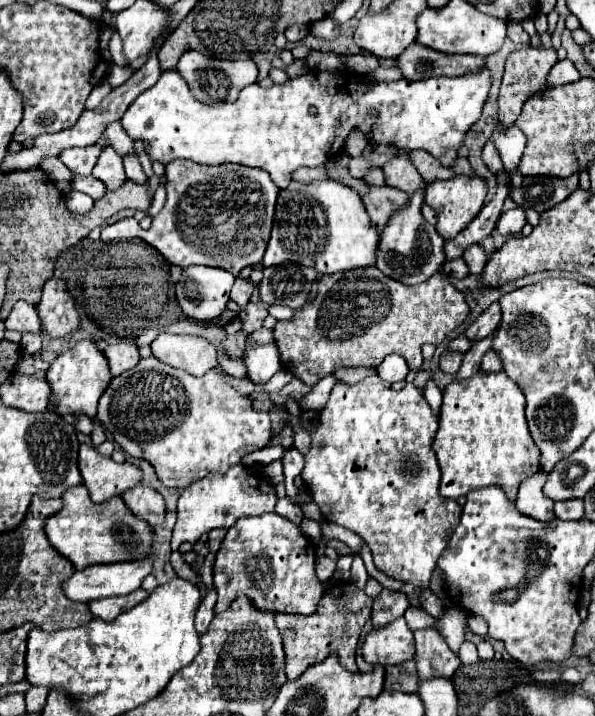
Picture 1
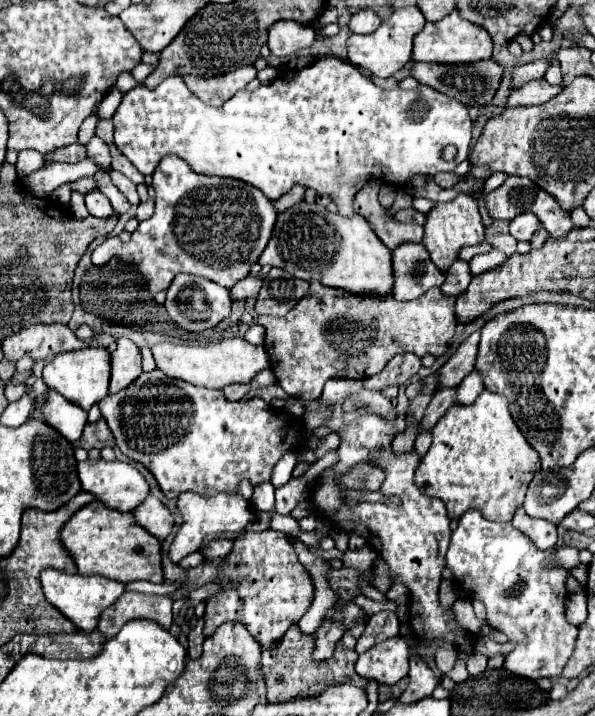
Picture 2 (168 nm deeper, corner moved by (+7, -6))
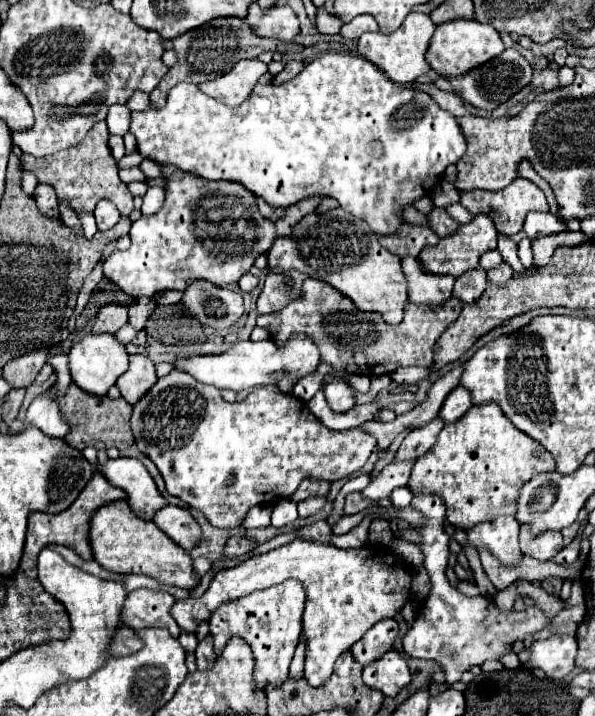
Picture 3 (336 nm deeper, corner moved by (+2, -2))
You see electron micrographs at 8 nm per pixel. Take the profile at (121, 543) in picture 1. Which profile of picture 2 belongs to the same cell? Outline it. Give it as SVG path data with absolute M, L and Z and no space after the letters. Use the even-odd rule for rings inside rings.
M98 500L82 506L60 530L60 542L74 558L78 574L100 574L118 582L148 580L162 582L160 540L140 528L130 512L104 508Z

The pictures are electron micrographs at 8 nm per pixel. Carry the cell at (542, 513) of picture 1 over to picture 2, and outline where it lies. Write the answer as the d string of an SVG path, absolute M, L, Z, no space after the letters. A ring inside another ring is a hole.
M522 506L516 510L512 526L518 528L520 532L526 532L526 536L530 536L538 548L552 548L558 540L558 530L552 522L528 516Z

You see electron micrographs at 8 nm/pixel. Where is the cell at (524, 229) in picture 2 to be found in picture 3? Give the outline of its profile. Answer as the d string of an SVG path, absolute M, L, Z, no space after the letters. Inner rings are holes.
M529 212L527 224L523 226L523 232L527 232L527 236L531 240L541 238L541 236L549 236L549 234L559 234L565 230L567 230L565 222L551 212Z

